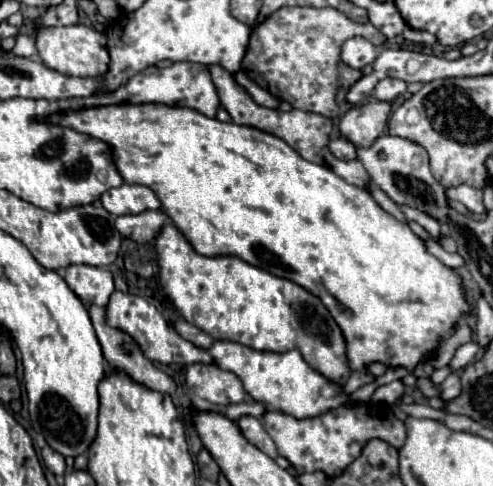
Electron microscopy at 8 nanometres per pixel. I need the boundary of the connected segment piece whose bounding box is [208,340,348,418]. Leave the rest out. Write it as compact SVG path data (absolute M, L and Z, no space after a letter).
M216 340L208 352L222 370L234 372L242 380L246 392L254 400L266 404L266 408L270 410L280 410L294 418L314 418L348 402L348 396L342 394L342 386L326 380L322 374L312 370L298 350L284 354L258 352L236 342Z

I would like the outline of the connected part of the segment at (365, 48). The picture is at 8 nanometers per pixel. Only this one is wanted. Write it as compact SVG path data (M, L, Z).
M350 38L342 46L342 62L350 68L364 68L366 64L372 64L378 56L378 48L370 44L366 38Z

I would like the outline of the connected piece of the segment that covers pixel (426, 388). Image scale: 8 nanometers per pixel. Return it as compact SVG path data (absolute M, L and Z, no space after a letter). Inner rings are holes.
M418 378L418 384L416 384L416 386L418 386L420 392L422 392L424 396L428 396L428 398L432 398L432 396L440 396L440 388L434 386L428 378Z

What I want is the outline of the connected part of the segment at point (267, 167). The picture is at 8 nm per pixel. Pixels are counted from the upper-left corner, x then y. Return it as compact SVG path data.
M164 104L102 106L102 108L80 110L80 112L56 114L50 118L50 122L66 124L68 128L74 128L76 132L82 132L82 134L88 134L92 138L108 142L112 146L112 156L114 156L114 162L116 162L118 172L122 174L124 182L128 182L128 184L134 182L134 184L142 184L142 186L152 188L154 194L158 196L158 200L162 202L162 210L166 210L166 214L176 224L176 228L180 228L180 232L186 236L186 240L192 244L192 248L198 254L208 256L208 258L238 256L244 262L248 262L256 268L262 268L274 276L292 280L294 284L306 288L310 294L318 296L322 300L322 304L326 304L328 312L334 316L336 324L342 328L342 334L346 340L346 358L348 358L348 364L352 370L366 370L372 362L382 362L388 368L400 366L412 374L420 362L430 360L436 354L438 346L454 334L454 326L472 310L472 306L466 300L462 276L454 268L444 266L436 256L432 256L428 252L424 240L420 240L408 228L408 224L396 220L392 214L388 214L384 208L380 208L380 204L370 196L370 192L366 188L358 188L354 184L348 184L346 180L336 176L330 168L304 160L294 148L290 148L282 138L278 138L274 134L266 134L266 132L262 132L258 128L250 128L250 126L238 126L234 122L220 122L216 118L208 118L196 110L190 110L190 108L164 106Z

